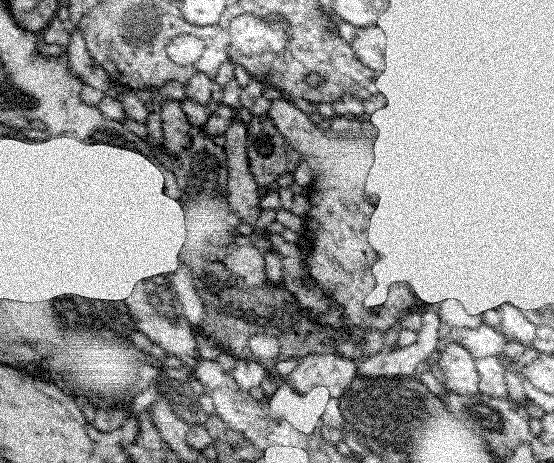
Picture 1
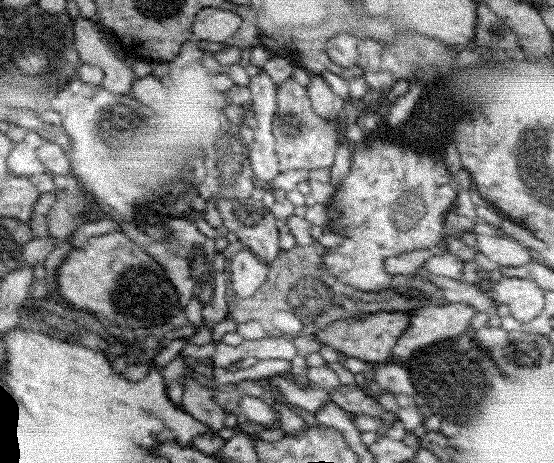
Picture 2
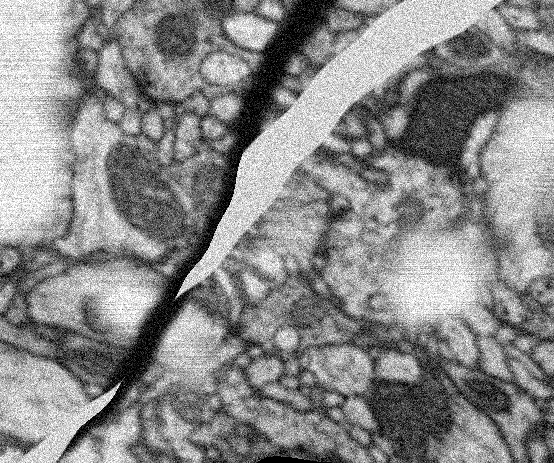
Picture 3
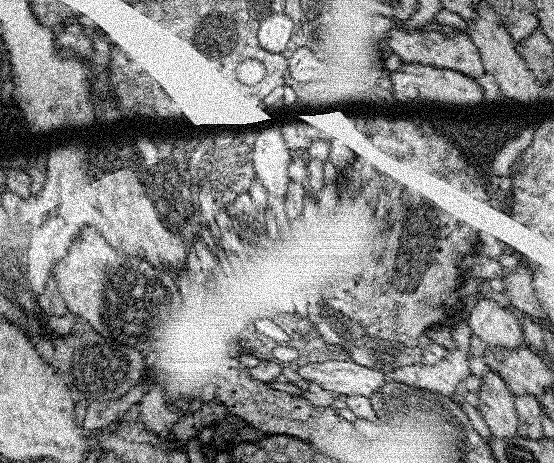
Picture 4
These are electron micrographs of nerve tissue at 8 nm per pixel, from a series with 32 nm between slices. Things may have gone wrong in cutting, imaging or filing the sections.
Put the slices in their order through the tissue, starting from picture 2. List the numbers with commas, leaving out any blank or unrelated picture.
2, 3, 1, 4

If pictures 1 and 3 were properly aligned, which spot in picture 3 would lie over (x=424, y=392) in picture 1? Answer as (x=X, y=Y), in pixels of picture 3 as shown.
(x=434, y=364)

